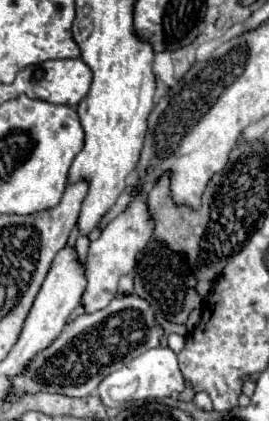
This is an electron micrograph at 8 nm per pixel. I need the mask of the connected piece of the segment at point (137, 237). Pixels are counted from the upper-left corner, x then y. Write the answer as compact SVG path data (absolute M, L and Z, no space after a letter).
M137 191L131 203L125 207L125 211L119 213L113 221L109 221L107 227L101 231L101 235L89 245L89 255L85 261L87 289L83 293L83 305L87 313L103 309L113 297L117 297L119 277L135 269L135 255L147 245L151 237L153 237L153 217L149 217L149 205L143 197L143 191Z

